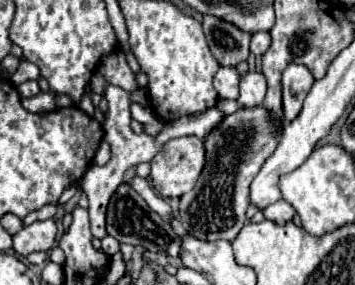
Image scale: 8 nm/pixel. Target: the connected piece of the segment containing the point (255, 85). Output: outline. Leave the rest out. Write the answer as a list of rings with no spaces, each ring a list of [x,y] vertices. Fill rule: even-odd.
[[[248,72],[240,78],[240,106],[258,106],[266,94],[266,78],[260,72]]]

